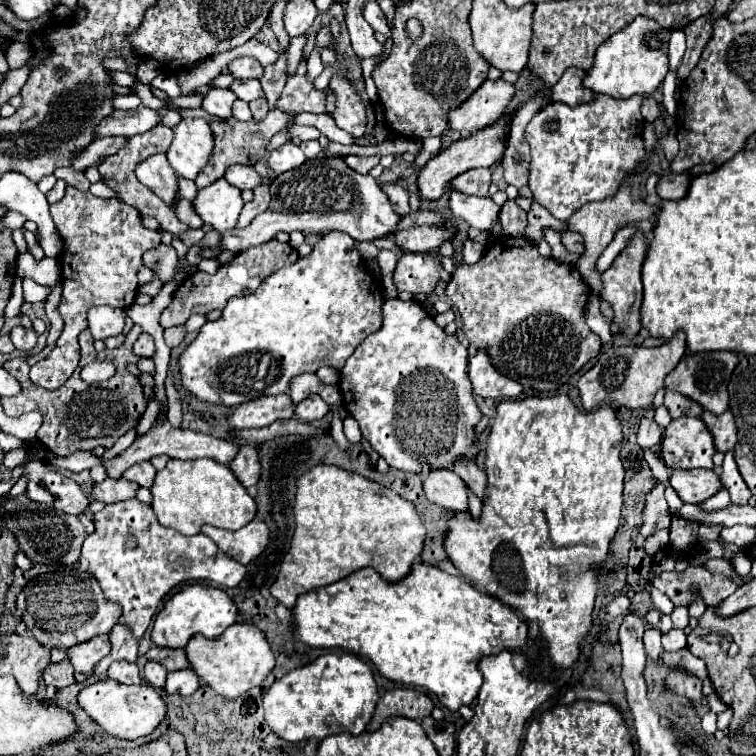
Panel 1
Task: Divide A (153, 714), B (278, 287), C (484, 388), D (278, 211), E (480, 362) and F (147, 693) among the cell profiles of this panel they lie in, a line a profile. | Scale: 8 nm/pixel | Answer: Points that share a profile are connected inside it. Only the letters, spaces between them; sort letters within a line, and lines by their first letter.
A F
B
C E
D

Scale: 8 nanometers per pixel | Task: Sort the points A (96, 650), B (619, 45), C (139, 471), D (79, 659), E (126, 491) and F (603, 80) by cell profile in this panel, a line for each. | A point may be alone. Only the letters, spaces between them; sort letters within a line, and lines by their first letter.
A D
B F
C
E

